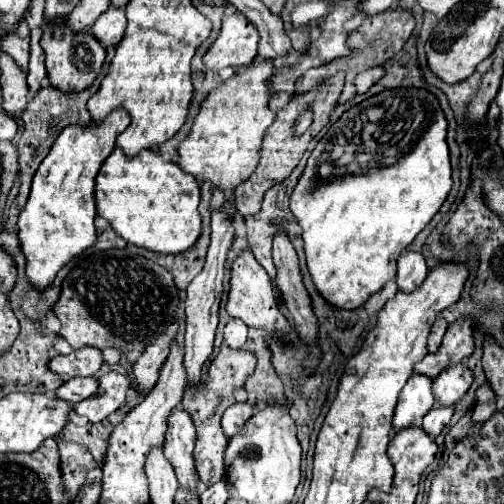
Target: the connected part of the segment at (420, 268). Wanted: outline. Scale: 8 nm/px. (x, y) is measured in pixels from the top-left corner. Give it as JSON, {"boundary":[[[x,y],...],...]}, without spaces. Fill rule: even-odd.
{"boundary":[[[404,251],[398,257],[398,275],[396,275],[396,283],[400,289],[404,291],[412,291],[416,287],[422,285],[422,281],[426,279],[428,267],[424,261],[422,253],[416,251]]]}

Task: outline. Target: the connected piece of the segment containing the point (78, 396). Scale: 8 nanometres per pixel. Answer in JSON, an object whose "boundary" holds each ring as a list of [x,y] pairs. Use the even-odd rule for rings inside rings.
{"boundary":[[[74,377],[64,381],[60,389],[56,389],[56,397],[64,399],[70,405],[84,401],[92,393],[96,393],[96,377]]]}

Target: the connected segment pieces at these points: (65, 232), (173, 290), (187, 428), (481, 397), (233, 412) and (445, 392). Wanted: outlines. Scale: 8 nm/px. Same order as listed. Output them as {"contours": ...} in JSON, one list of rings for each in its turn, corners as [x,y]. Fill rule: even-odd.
{"contours":[[[[114,109],[104,121],[88,125],[66,125],[54,141],[50,153],[40,163],[26,207],[20,213],[20,245],[26,255],[26,273],[36,289],[44,291],[52,285],[56,273],[72,259],[96,243],[96,199],[94,179],[100,165],[112,153],[116,137],[130,125],[130,113]]],[[[106,249],[106,251],[90,251],[80,255],[68,275],[62,281],[60,299],[54,305],[54,315],[60,319],[62,327],[58,331],[72,349],[82,347],[96,347],[106,349],[114,347],[118,351],[144,351],[168,325],[174,321],[176,307],[180,303],[178,287],[172,281],[172,275],[160,267],[158,263],[138,255],[130,249]]],[[[172,409],[168,415],[168,429],[164,439],[164,455],[176,469],[176,477],[182,487],[196,489],[200,479],[194,469],[194,423],[184,409]]],[[[484,383],[476,391],[476,403],[474,403],[474,409],[472,409],[472,421],[474,423],[484,423],[494,411],[496,411],[496,395],[490,389],[490,385]]],[[[234,403],[226,413],[222,415],[222,429],[226,437],[234,437],[242,431],[246,421],[254,415],[254,407],[250,403]]],[[[464,363],[450,365],[448,369],[444,369],[434,379],[434,395],[436,395],[438,405],[458,403],[468,391],[468,387],[472,385],[472,381],[474,381],[474,375]]]]}

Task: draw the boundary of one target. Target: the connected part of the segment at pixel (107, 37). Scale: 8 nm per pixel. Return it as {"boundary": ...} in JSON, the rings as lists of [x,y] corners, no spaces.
{"boundary":[[[108,9],[102,13],[92,25],[94,39],[104,47],[116,47],[120,43],[120,37],[124,37],[124,9]]]}

